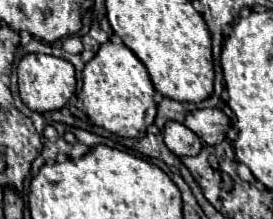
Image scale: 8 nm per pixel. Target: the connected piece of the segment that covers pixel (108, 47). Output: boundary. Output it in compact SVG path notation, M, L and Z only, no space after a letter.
M104 43L98 53L86 63L82 71L82 91L78 101L84 103L90 121L120 137L144 137L146 129L154 123L156 103L152 99L154 87L142 61L126 47Z

